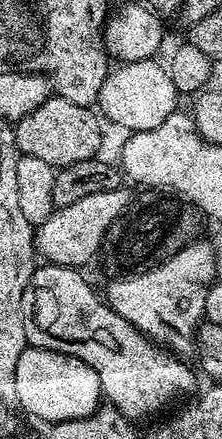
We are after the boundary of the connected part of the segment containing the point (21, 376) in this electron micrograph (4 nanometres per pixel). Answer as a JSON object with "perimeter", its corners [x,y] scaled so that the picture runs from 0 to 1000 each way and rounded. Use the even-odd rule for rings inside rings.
{"perimeter":[[[126,788],[86,806],[72,836],[72,891],[90,927],[113,927],[185,957],[252,961],[374,952],[437,936],[459,918],[446,852],[333,811],[266,806],[248,797]]]}

